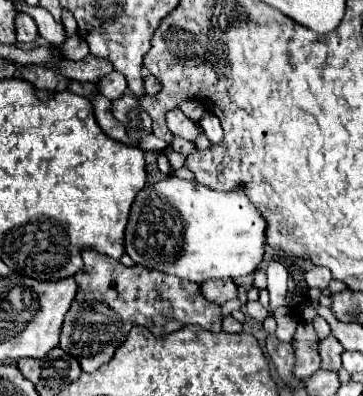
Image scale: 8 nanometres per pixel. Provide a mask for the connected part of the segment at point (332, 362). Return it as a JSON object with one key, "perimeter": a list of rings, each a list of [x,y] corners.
{"perimeter":[[[329,334],[325,340],[321,340],[319,354],[321,354],[321,368],[325,368],[325,370],[333,370],[333,372],[337,372],[337,370],[341,368],[343,346],[339,344],[339,340],[337,340],[335,336]]]}

